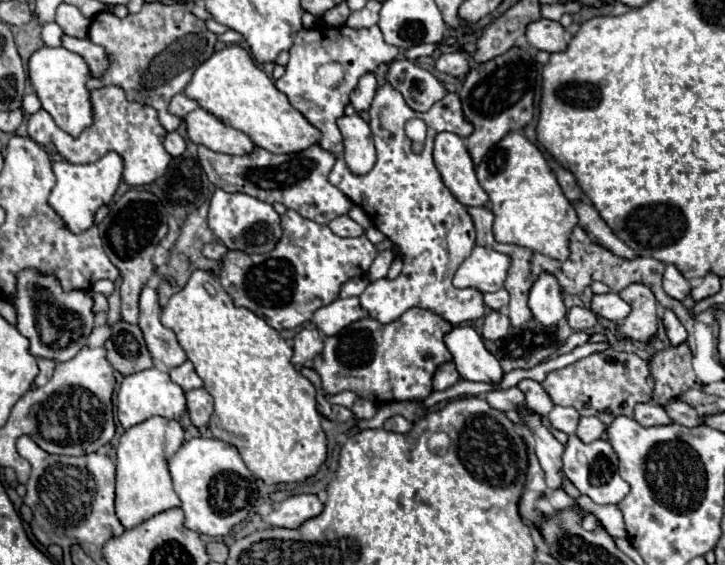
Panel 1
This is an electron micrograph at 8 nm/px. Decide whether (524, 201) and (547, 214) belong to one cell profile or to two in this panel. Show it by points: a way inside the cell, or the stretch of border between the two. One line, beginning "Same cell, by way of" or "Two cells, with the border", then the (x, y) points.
Same cell, by way of (537, 212)

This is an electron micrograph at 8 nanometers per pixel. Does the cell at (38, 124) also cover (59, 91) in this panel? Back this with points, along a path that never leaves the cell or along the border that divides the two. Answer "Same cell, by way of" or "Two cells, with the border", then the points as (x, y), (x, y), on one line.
Two cells, with the border (41, 109), (46, 110), (54, 119), (57, 127), (64, 130), (66, 134), (78, 137), (86, 128), (89, 128), (94, 123), (91, 91)

